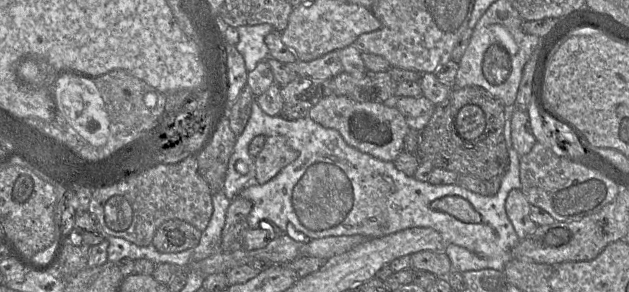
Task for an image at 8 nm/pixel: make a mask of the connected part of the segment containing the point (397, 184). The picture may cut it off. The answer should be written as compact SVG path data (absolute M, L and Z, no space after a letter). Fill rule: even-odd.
M255 99L248 123L244 131L237 136L234 150L229 159L223 190L229 199L239 195L253 203L251 212L247 217L249 228L258 227L261 220L270 221L279 227L283 234L287 234L299 243L330 236L363 235L368 238L377 238L412 227L432 228L439 232L447 243L445 253L451 261L453 271L464 273L482 269L494 269L503 272L506 264L511 260L512 248L519 242L519 238L505 210L508 193L512 189L521 188L519 174L521 156L513 148L511 140L511 119L514 109L514 105L505 106L504 135L510 158L508 170L502 177L498 193L494 196L482 196L458 184L432 185L428 181L418 181L414 176L407 176L398 170L393 162L379 160L348 145L337 130L325 128L309 116L299 119L285 119L280 115L268 115L261 109L257 99ZM260 134L265 136L283 135L290 146L298 151L298 157L295 161L288 164L264 184L258 183L255 179L255 157L251 156L248 151L252 139ZM238 160L243 160L248 164L248 173L241 174L236 170L235 164ZM444 196L459 196L467 200L480 214L481 222L464 223L447 213L432 209L431 203Z

